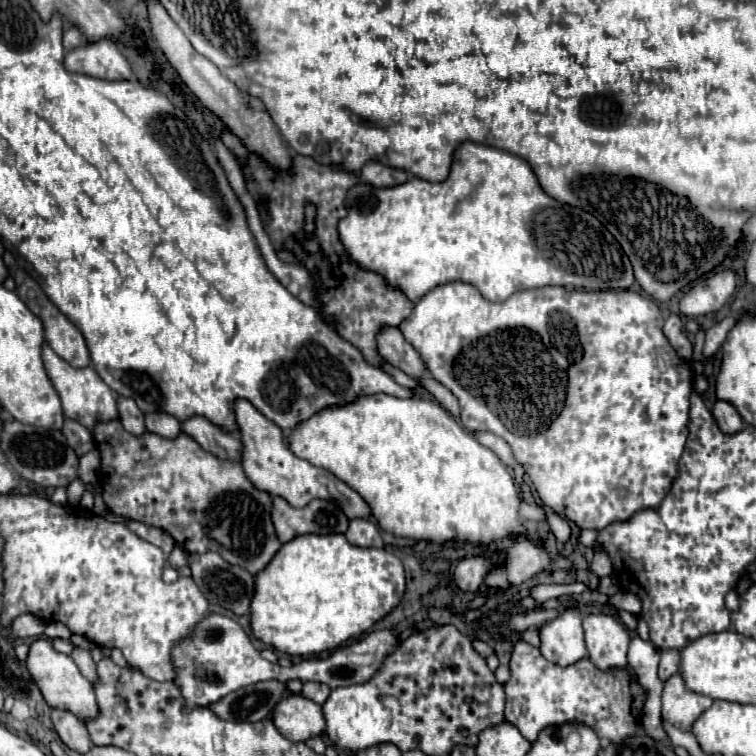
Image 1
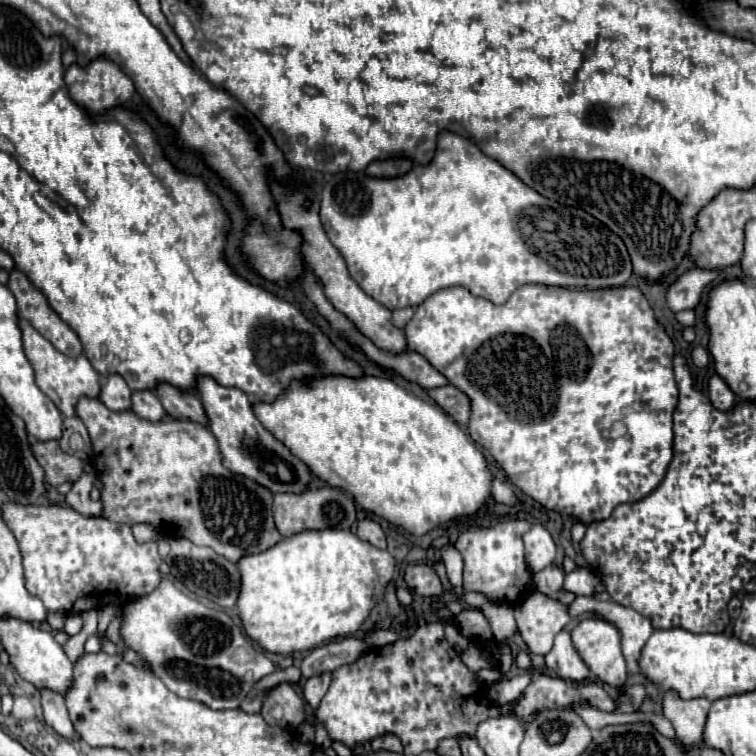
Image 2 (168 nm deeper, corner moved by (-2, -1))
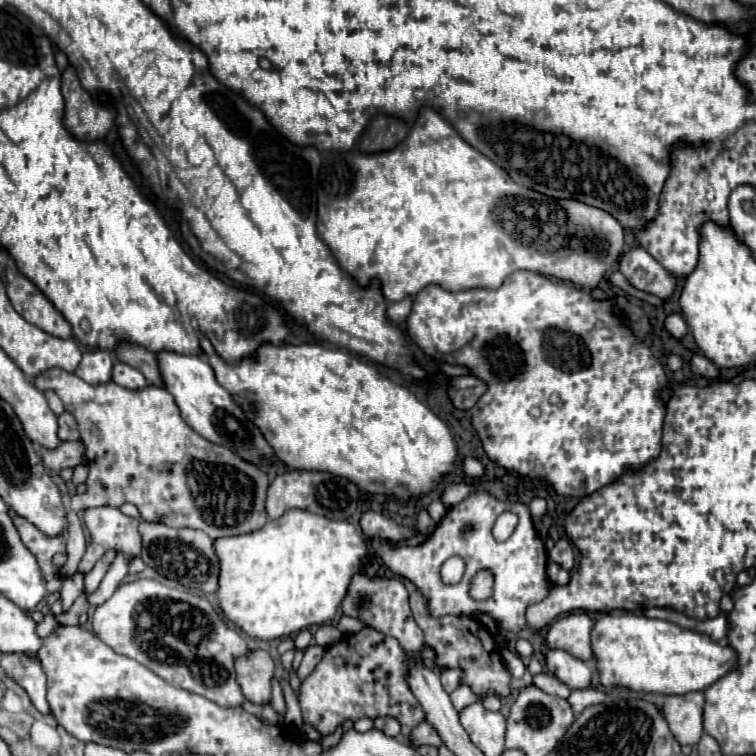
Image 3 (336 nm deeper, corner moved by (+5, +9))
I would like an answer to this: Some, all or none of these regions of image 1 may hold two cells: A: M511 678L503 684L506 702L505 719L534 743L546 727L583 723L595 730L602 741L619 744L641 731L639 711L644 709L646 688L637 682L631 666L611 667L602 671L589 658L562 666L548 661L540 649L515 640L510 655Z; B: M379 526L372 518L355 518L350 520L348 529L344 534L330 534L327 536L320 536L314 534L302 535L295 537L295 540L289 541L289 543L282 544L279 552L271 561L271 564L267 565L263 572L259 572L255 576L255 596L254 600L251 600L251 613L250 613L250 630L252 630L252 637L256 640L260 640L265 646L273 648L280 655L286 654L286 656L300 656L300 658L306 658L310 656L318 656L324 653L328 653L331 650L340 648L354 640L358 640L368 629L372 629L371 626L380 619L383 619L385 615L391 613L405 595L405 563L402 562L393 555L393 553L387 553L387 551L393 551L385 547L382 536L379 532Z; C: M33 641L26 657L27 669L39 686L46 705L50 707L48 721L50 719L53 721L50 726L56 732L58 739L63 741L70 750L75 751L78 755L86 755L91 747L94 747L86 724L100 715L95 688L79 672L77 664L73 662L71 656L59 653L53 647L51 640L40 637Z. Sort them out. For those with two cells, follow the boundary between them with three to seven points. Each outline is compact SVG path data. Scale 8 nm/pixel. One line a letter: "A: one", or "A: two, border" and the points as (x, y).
A: one
B: two, border (344, 533), (344, 536), (356, 546), (384, 547)
C: two, border (50, 710), (52, 708), (68, 710), (86, 723)

